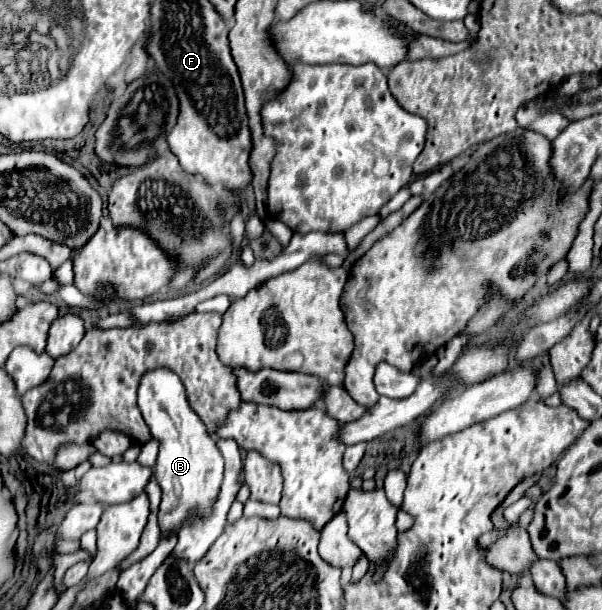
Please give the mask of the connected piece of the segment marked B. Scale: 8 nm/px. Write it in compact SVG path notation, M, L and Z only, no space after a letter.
M157 367L153 371L143 373L143 377L139 381L139 389L137 389L137 405L141 409L141 415L147 423L147 427L149 427L151 437L159 441L159 457L157 457L157 463L155 463L153 471L157 475L157 481L159 481L161 489L163 489L163 499L161 499L161 507L159 507L159 527L167 535L169 531L181 527L181 523L187 519L189 511L193 511L193 509L197 509L199 513L209 511L209 507L213 505L213 499L217 497L217 491L221 487L223 455L217 447L217 439L207 433L205 423L191 409L191 405L187 401L185 387L183 387L181 379L171 369Z

